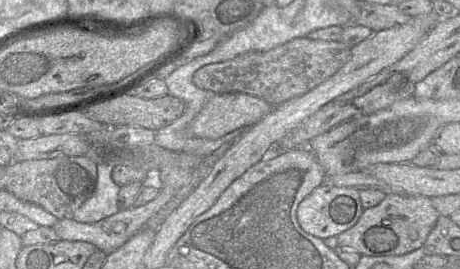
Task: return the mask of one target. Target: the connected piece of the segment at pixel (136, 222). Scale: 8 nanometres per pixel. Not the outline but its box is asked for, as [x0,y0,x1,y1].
[53,187,173,253]

